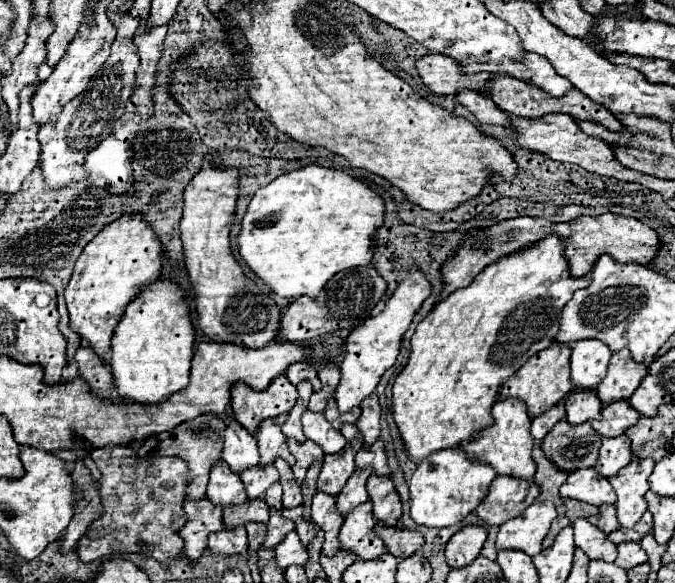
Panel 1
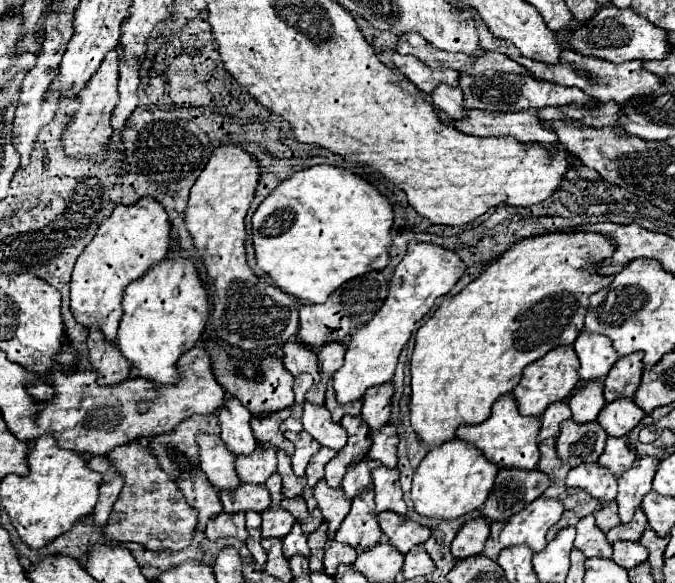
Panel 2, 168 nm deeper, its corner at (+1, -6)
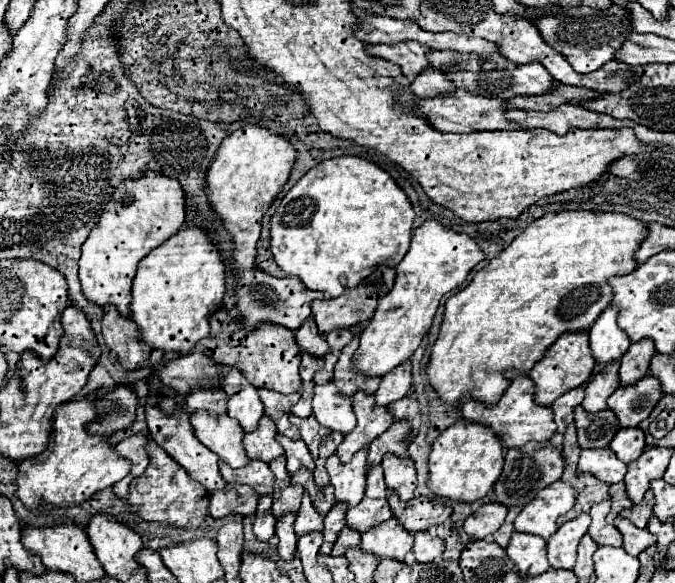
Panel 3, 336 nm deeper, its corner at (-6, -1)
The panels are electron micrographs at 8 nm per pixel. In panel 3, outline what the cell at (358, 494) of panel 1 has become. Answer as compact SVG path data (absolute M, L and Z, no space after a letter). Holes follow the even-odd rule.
M405 419L395 421L383 435L379 435L377 439L371 441L369 455L367 455L367 465L381 463L383 455L389 453L389 451L395 451L395 455L405 455L409 443L413 441L413 437L409 439L409 433L411 433L411 425Z

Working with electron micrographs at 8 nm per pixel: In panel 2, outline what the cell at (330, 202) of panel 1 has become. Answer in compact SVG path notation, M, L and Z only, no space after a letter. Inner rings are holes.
M310 166L280 182L252 216L252 244L258 266L276 286L300 304L322 304L340 284L372 270L382 270L390 254L392 204L360 176L338 166Z

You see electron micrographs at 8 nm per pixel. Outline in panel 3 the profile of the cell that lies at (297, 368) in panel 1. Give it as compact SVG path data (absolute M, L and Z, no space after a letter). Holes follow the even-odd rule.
M309 317L309 319L303 321L303 325L295 331L295 337L297 337L297 343L299 343L301 351L311 353L315 357L323 357L327 353L327 349L329 349L327 341L319 335L313 317Z

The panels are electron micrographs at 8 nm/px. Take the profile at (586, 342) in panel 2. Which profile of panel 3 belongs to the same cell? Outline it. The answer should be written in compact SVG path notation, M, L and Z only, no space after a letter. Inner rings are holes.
M607 307L607 311L603 311L589 329L591 351L597 363L611 363L621 359L621 355L631 345L631 339L617 325L617 313L617 307Z

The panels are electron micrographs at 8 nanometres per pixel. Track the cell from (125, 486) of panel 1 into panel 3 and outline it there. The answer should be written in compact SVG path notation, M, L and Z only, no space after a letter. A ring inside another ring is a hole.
M153 439L147 441L147 453L151 457L149 467L141 477L135 477L129 487L129 509L133 513L139 513L147 521L159 521L173 527L183 529L197 529L207 515L209 507L209 493L205 487L197 481L193 481L187 471L169 457L167 451L163 451Z

